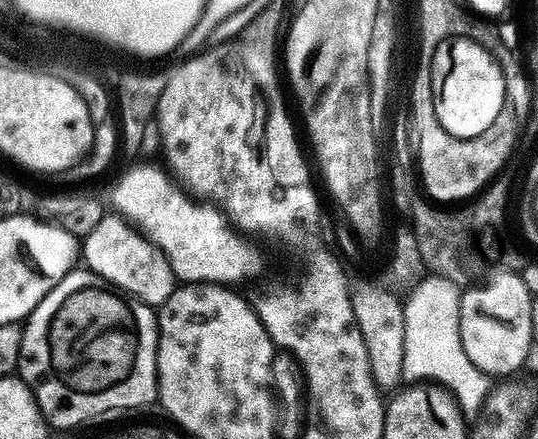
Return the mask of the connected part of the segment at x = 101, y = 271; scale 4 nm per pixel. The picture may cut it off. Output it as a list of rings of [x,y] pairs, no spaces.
[[[104,215],[100,223],[96,223],[96,228],[81,242],[80,257],[90,272],[100,275],[115,289],[134,297],[137,301],[143,301],[148,306],[160,307],[174,294],[176,278],[166,256],[117,215]]]

